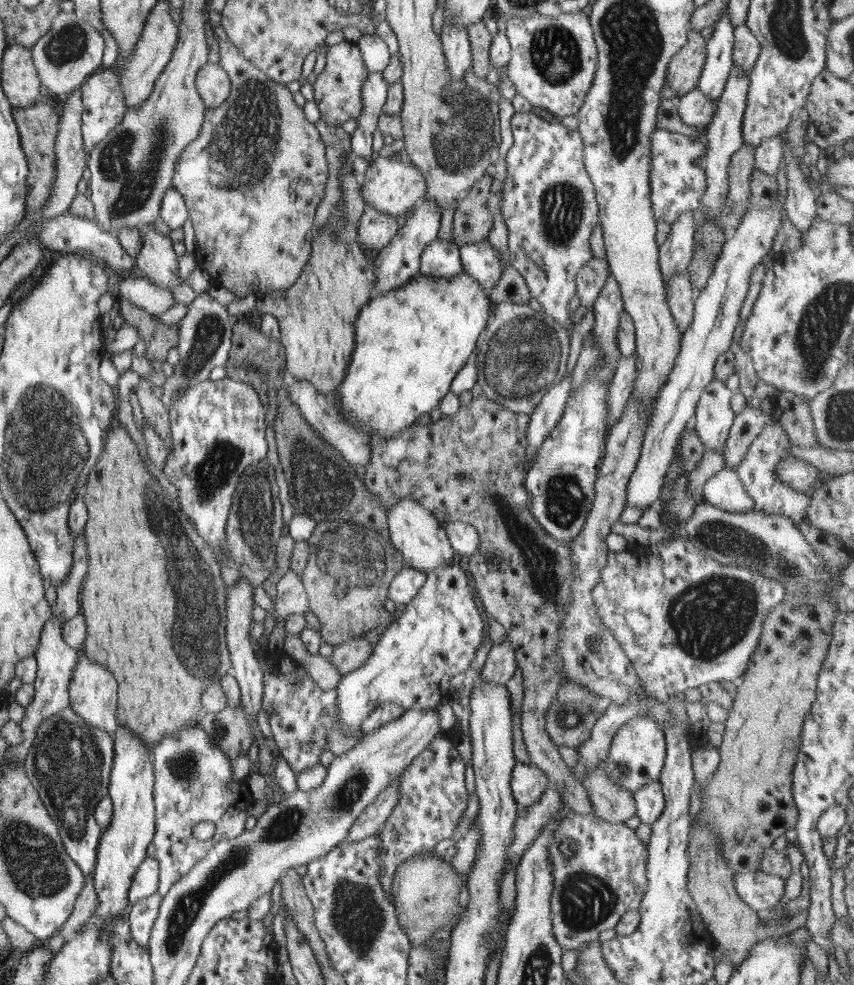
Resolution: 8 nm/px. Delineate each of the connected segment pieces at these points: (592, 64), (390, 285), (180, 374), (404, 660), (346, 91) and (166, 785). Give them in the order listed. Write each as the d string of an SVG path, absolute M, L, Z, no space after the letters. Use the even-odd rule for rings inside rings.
M587 11L506 18L510 43L507 76L517 93L556 117L578 115L597 71L598 49Z
M425 198L408 213L404 226L398 229L396 236L379 252L375 260L375 279L372 298L396 290L400 285L408 284L420 272L421 254L429 242L438 238L442 210L431 198Z
M207 291L198 294L190 305L184 318L179 321L178 353L180 362L174 366L174 374L167 378L162 388L164 394L160 400L168 410L174 405L174 399L183 388L194 386L197 383L209 380L212 369L226 367L228 353L230 353L233 325L239 318L228 315L226 307L212 299Z
M463 561L461 563L442 565L441 567L428 571L427 579L422 585L422 588L418 591L418 594L416 594L416 596L414 596L414 598L406 605L402 615L397 617L393 623L390 623L385 633L381 634L381 637L379 638L378 642L376 642L369 659L366 660L366 662L359 669L354 669L352 672L349 672L341 677L336 688L341 732L348 735L356 735L355 733L358 732L358 730L361 730L361 724L364 722L364 720L366 720L367 716L373 710L376 710L377 706L380 706L385 702L397 702L405 711L410 710L411 708L424 711L427 709L435 709L441 702L440 700L442 700L444 694L447 693L446 689L448 689L450 680L452 680L454 676L457 676L457 674L460 674L460 672L468 670L468 666L470 666L470 662L474 660L476 650L480 648L480 642L482 642L485 636L484 625L486 623L486 619L484 618L484 614L480 608L478 598L474 597L475 590L472 584L472 579L470 578L469 572L465 568L466 564Z
M342 42L329 47L325 67L313 84L314 100L320 110L321 120L332 126L340 126L350 118L356 118L363 107L361 86L369 74L356 43Z
M204 709L201 710L197 722L181 728L181 732L177 736L167 736L151 750L155 776L153 799L156 816L153 842L156 849L155 860L159 864L157 892L162 898L166 897L170 888L182 879L182 876L185 876L196 863L205 858L218 842L237 838L249 827L244 826L244 820L246 820L244 810L235 810L236 793L240 781L232 780L233 767L227 754L209 738L201 726L205 713ZM200 822L211 822L216 827L216 832L210 840L200 842L194 838L193 828Z

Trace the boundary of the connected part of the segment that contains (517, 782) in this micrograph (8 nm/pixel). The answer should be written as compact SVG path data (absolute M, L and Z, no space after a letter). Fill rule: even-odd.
M517 762L511 774L511 791L519 808L532 806L548 788L547 774L536 765Z

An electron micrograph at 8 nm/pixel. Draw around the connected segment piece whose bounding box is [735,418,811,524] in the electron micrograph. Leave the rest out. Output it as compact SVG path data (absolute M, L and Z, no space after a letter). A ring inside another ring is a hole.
M778 418L777 423L766 425L758 436L751 442L750 448L747 449L742 463L736 468L736 474L740 482L744 485L747 493L755 500L754 510L769 515L782 515L791 518L795 524L802 524L807 517L807 508L811 501L810 491L797 491L790 486L784 486L776 478L776 467L786 457L790 456L790 441L786 431Z

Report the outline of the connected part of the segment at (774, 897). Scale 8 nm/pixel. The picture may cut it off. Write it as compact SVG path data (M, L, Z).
M738 873L733 876L738 896L755 911L766 910L776 906L786 887L785 880L776 874Z

